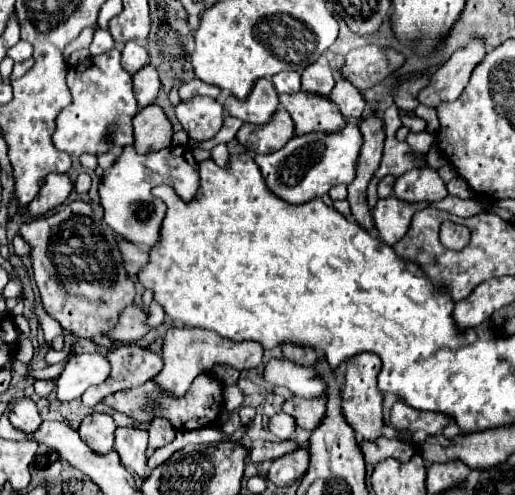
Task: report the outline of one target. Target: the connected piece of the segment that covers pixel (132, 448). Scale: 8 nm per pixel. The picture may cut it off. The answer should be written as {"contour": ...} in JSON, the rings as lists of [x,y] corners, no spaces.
{"contour":[[[139,428],[115,430],[115,450],[119,452],[123,466],[141,478],[147,476],[147,456],[145,456],[147,440],[149,440],[149,434]]]}

